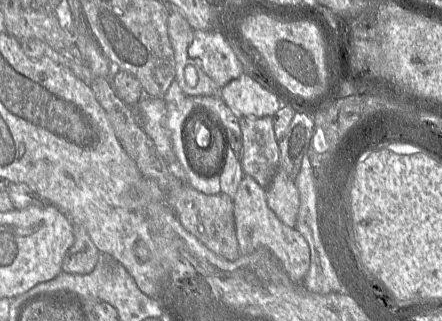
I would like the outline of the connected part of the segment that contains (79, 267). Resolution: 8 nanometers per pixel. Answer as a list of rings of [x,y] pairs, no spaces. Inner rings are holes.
[[[73,225],[73,233],[74,243],[63,259],[62,271],[88,274],[95,268],[100,251],[96,248],[84,227]]]

